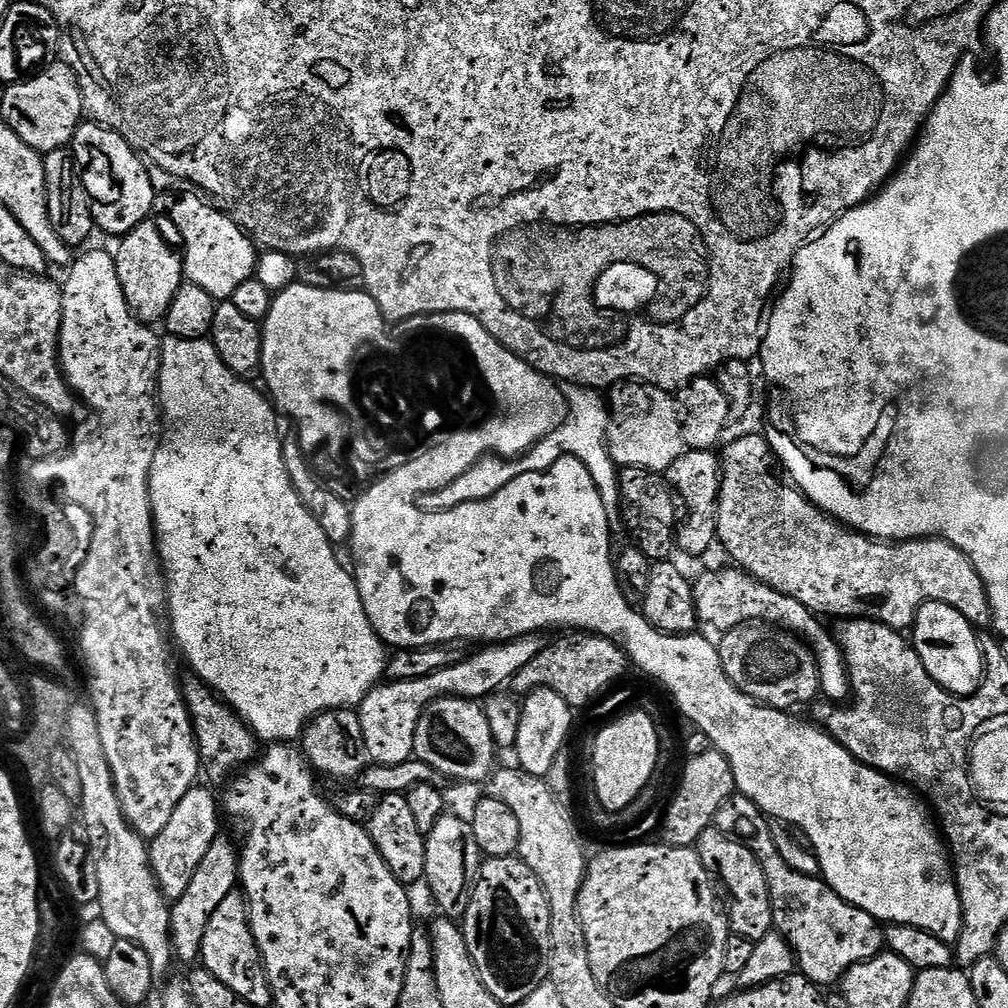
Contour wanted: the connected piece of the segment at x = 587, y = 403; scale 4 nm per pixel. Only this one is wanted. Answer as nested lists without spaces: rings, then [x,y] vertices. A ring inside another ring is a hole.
[[[564,384],[562,388],[562,400],[568,403],[568,413],[563,413],[562,419],[557,423],[554,429],[554,438],[557,440],[563,449],[561,451],[566,454],[577,456],[580,461],[586,466],[586,470],[590,470],[590,478],[598,486],[598,490],[604,499],[606,506],[606,514],[610,518],[616,518],[619,514],[620,508],[622,509],[622,497],[620,494],[620,473],[621,469],[618,467],[615,460],[613,460],[610,453],[608,453],[608,417],[610,415],[609,405],[602,397],[596,393],[595,387],[584,388],[580,384]]]

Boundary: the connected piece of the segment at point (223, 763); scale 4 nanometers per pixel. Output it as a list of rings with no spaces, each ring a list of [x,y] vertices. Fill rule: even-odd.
[[[188,674],[182,680],[182,702],[188,708],[203,771],[212,780],[227,781],[237,770],[252,763],[258,755],[258,737],[199,676]]]

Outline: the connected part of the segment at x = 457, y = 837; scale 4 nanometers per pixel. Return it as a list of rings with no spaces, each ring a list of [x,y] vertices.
[[[445,814],[426,834],[424,841],[426,854],[426,870],[424,880],[441,908],[443,915],[448,918],[462,918],[470,905],[471,896],[476,889],[476,881],[480,878],[482,853],[474,838],[474,830],[467,819],[460,816]]]

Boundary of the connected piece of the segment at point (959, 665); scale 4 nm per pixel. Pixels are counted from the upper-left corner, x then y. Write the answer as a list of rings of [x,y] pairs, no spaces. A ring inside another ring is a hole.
[[[931,600],[918,610],[910,629],[910,643],[916,649],[926,674],[954,696],[973,696],[984,683],[986,663],[984,648],[980,645],[977,625],[972,624],[954,606]]]

